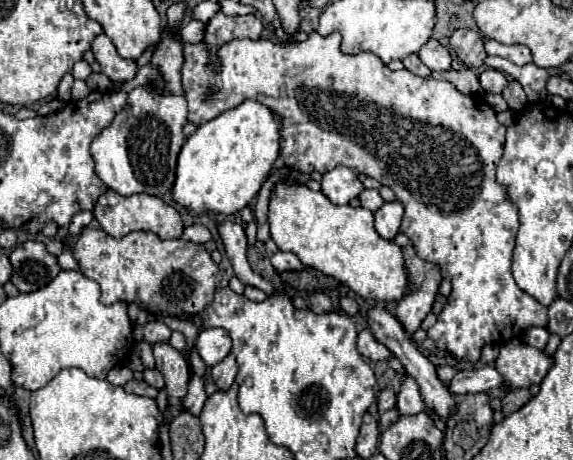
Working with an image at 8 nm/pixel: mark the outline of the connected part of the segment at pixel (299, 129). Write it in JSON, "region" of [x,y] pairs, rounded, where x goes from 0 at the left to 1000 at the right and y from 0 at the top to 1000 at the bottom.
{"region":[[[541,70],[531,91],[422,83],[387,96],[373,117],[360,104],[360,91],[321,91],[318,187],[328,222],[328,265],[349,274],[426,217],[450,217],[492,252],[489,343],[496,357],[531,378],[538,378],[538,365],[569,378],[597,357],[625,378],[660,387],[667,404],[681,404],[705,448],[698,504],[719,522],[729,557],[757,570],[771,604],[782,604],[789,617],[782,665],[747,717],[747,730],[768,765],[834,787],[845,748],[880,748],[908,735],[918,713],[953,709],[953,665],[911,635],[894,604],[904,452],[866,396],[866,357],[880,330],[883,291],[883,278],[866,261],[866,243],[845,217],[799,200],[778,174],[757,174],[754,165],[733,170],[709,148],[681,152],[649,113],[611,122],[593,109],[593,96],[597,78],[590,70],[576,78]]]}

